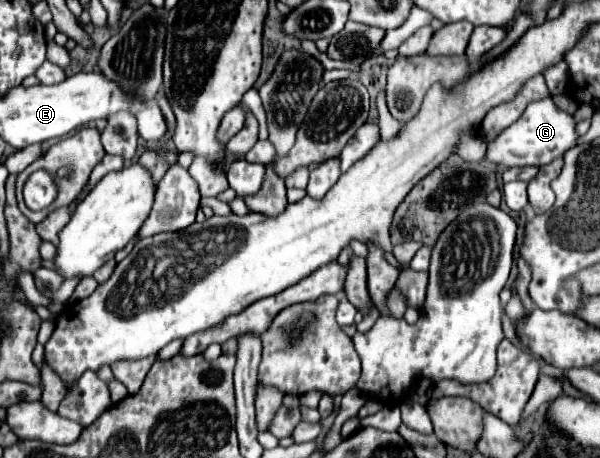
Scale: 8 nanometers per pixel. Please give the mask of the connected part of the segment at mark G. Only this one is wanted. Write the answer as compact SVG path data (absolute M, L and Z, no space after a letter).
M551 96L533 102L527 106L523 116L513 122L509 128L505 128L495 140L487 146L487 160L501 164L505 168L511 166L545 166L551 164L555 158L563 156L569 148L577 146L579 134L577 134L577 122L573 114L567 114L565 110L559 110Z

